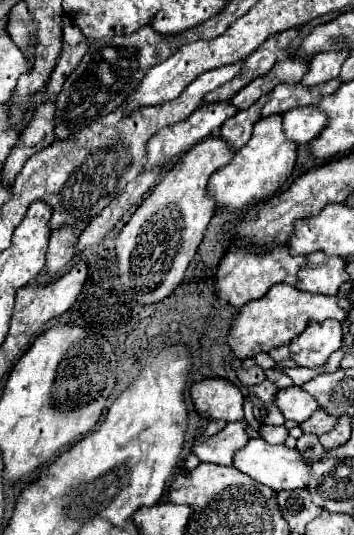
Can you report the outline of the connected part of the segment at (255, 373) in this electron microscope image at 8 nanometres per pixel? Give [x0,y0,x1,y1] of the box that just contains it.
[236,358,264,386]

